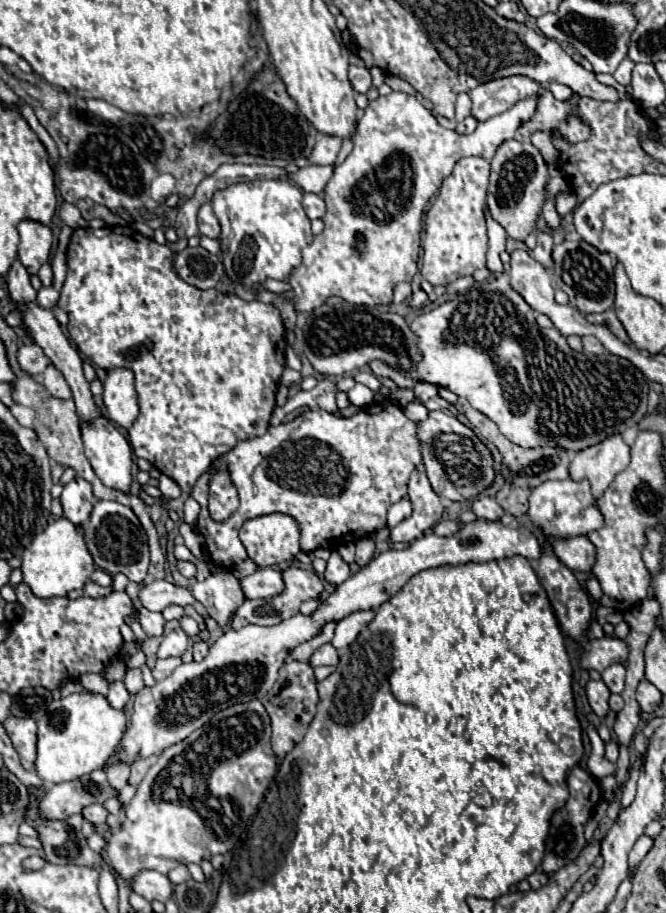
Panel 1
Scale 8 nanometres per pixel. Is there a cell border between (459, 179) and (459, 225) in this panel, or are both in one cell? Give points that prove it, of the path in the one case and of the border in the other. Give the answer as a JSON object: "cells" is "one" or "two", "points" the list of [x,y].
{"cells":"one","points":[[458,224]]}

